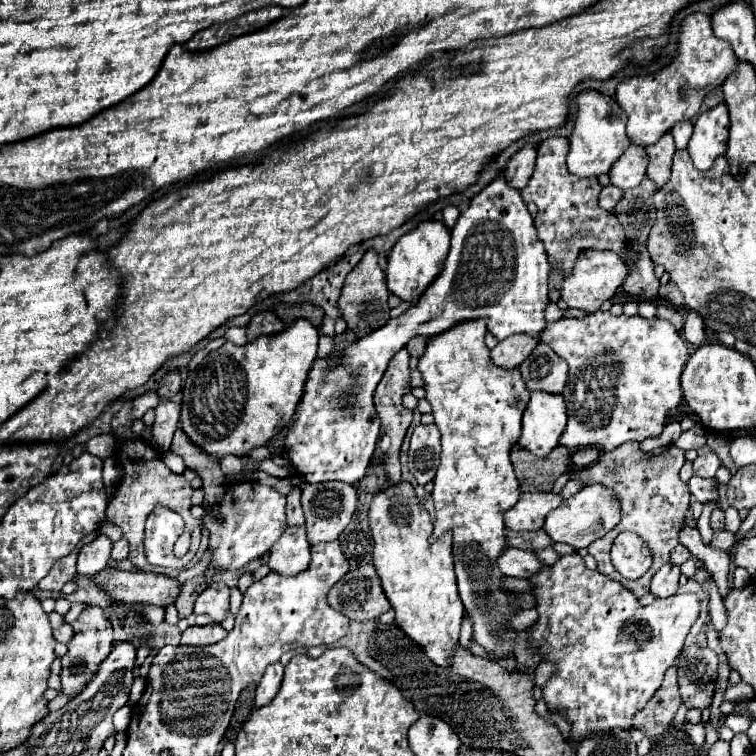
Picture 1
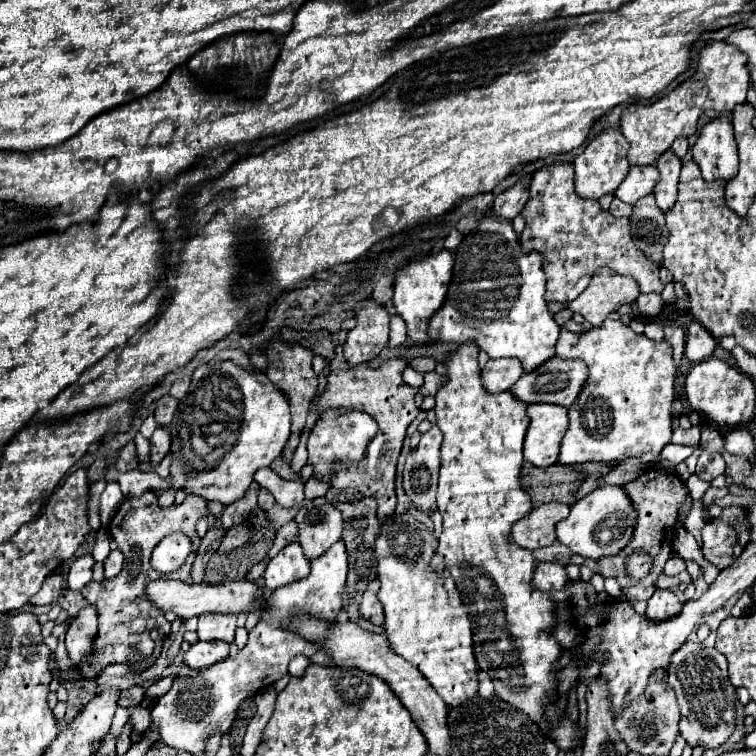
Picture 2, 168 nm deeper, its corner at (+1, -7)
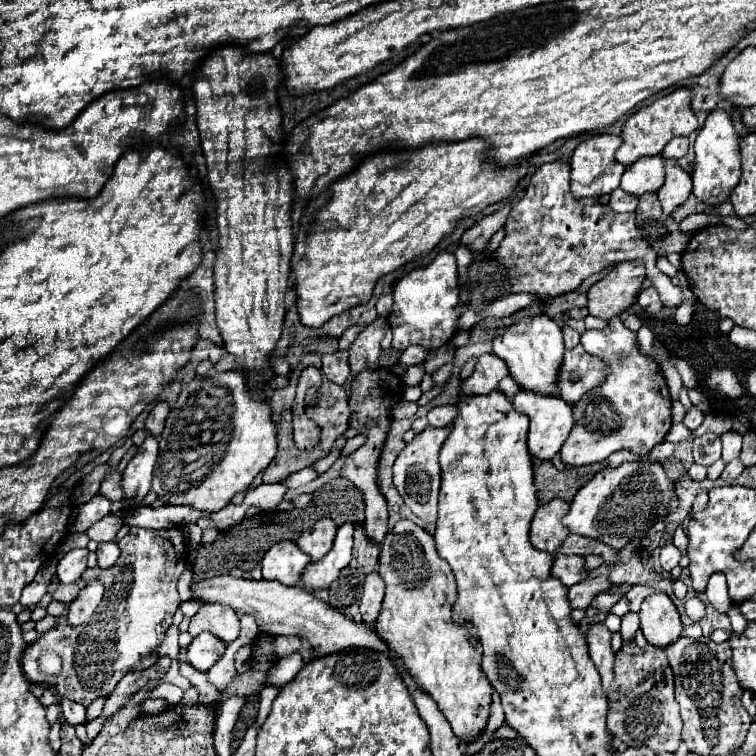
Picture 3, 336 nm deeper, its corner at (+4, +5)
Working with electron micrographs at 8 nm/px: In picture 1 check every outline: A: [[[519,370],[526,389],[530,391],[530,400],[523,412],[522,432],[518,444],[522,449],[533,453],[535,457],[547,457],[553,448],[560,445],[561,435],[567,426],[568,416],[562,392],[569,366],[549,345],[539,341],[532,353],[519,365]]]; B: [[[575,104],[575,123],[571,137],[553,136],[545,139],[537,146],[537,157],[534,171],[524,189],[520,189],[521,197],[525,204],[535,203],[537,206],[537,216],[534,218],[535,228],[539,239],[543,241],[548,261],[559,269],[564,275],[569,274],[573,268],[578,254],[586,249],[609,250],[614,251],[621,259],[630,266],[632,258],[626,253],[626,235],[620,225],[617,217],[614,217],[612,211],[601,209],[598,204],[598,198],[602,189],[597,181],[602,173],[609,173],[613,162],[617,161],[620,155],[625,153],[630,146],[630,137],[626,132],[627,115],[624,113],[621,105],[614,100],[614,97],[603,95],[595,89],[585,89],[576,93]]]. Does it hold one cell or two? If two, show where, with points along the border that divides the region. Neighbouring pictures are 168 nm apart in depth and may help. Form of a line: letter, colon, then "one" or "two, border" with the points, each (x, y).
A: two, border (530, 392), (537, 389), (561, 394)
B: two, border (568, 139), (568, 151), (565, 156), (566, 167), (573, 174), (581, 177), (597, 177)

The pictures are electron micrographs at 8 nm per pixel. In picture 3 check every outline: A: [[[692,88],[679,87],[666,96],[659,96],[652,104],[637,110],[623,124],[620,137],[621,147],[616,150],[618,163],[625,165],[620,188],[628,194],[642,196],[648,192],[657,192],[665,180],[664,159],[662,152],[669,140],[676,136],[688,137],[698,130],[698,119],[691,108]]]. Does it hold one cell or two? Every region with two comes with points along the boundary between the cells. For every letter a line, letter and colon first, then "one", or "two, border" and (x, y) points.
A: two, border (661, 155), (642, 156), (626, 167)

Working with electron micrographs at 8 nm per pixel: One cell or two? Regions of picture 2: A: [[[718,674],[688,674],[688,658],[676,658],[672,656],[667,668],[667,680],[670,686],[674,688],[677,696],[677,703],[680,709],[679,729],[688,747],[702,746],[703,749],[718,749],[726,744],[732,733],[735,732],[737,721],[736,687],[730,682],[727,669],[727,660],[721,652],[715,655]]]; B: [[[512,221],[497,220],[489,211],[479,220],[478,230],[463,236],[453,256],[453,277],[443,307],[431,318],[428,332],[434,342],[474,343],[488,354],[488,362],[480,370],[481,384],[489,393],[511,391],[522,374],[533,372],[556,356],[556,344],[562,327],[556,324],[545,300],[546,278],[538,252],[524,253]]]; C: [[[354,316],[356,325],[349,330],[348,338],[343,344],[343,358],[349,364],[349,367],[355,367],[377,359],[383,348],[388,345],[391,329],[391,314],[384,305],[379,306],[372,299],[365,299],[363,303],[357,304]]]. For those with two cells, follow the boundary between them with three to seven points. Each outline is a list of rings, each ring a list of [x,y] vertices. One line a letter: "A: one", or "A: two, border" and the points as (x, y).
A: one
B: two, border (490, 359), (498, 357), (515, 358), (520, 363), (524, 373)
C: one

